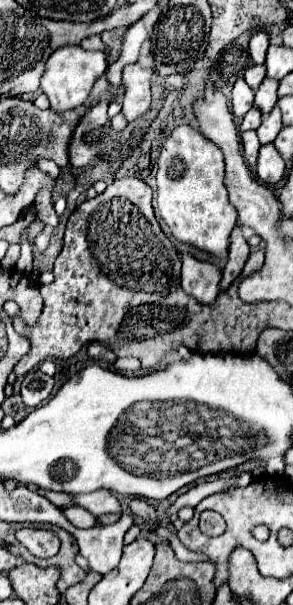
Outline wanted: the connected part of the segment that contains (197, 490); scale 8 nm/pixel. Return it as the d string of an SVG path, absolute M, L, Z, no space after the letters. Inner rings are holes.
M233 475L230 478L218 478L212 482L203 482L193 486L185 494L179 496L176 501L167 508L166 515L170 517L185 506L195 508L205 497L212 493L220 492L226 485L235 483L238 477L238 475Z

